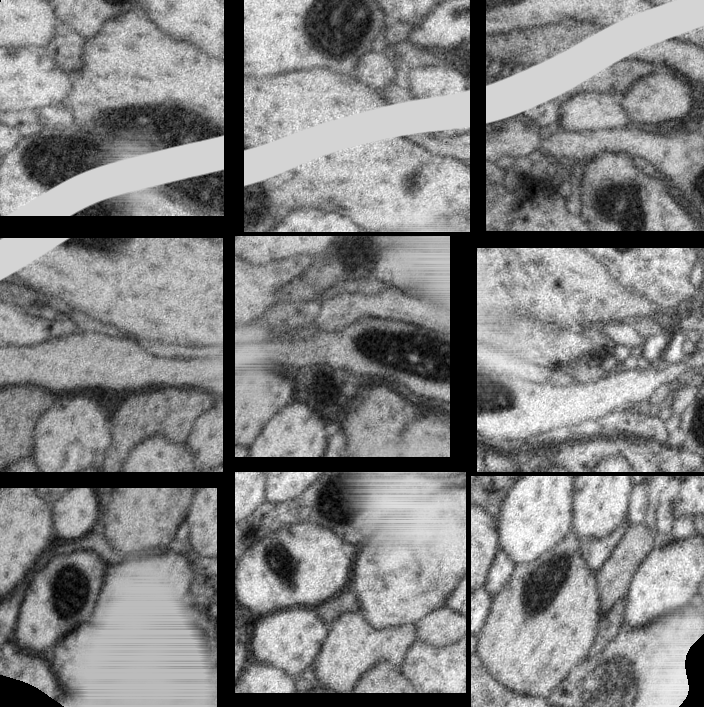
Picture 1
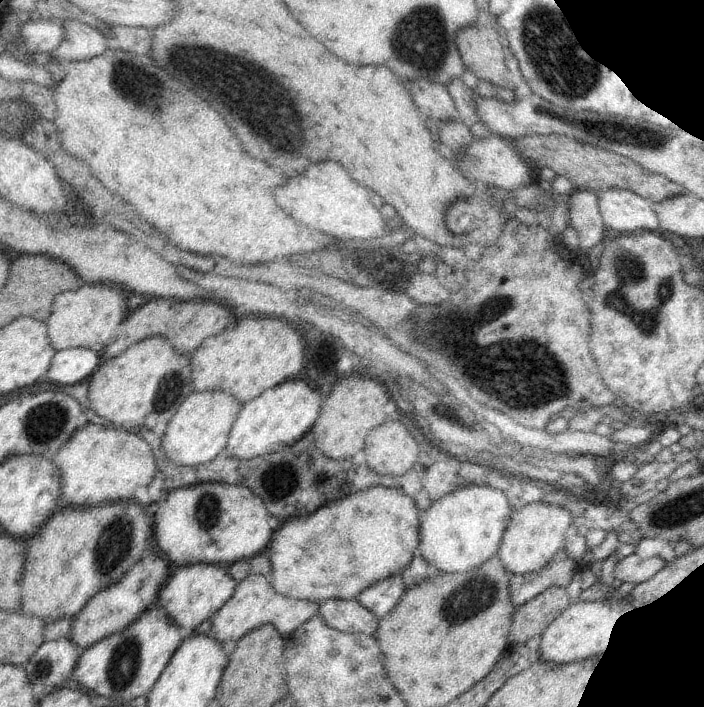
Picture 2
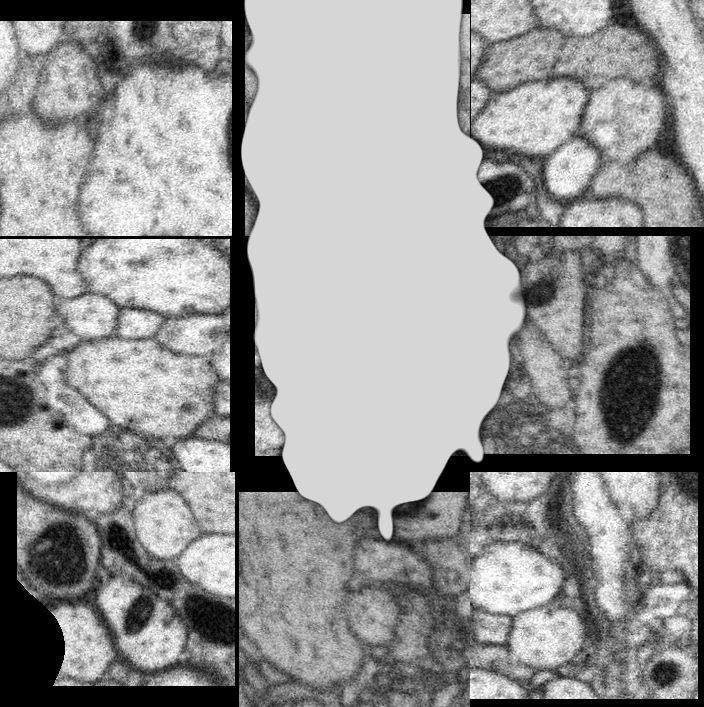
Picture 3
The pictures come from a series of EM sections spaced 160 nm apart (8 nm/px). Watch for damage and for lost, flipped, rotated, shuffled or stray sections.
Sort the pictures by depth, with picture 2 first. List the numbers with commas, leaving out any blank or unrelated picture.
2, 1, 3

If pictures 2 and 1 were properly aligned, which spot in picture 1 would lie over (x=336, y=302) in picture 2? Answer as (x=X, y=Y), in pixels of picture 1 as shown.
(x=305, y=312)

